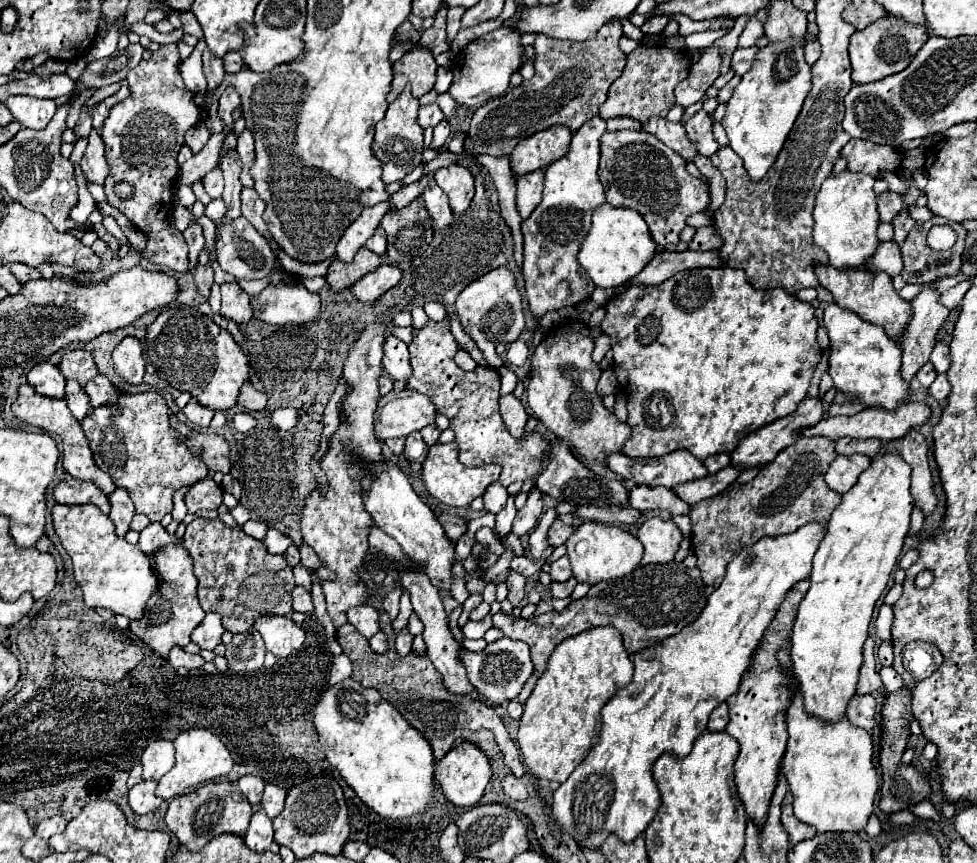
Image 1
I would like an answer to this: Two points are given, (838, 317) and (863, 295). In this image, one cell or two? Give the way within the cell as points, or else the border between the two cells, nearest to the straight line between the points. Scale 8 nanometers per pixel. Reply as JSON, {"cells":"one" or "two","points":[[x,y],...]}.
{"cells":"two","points":[[834,302],[839,307],[856,313],[863,321],[881,326],[893,341],[900,344]]}

